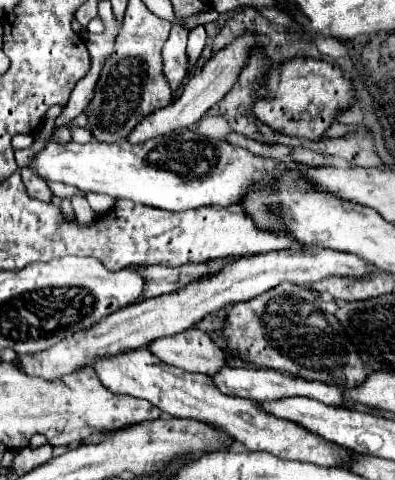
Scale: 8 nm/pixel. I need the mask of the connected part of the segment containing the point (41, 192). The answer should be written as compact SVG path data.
M23 167L19 173L21 173L23 183L25 183L25 187L27 187L27 191L29 191L31 197L35 197L39 201L45 201L45 203L51 201L53 193L47 187L47 183L45 183L43 177L37 177L37 173L33 173L33 169L29 169L29 167Z

